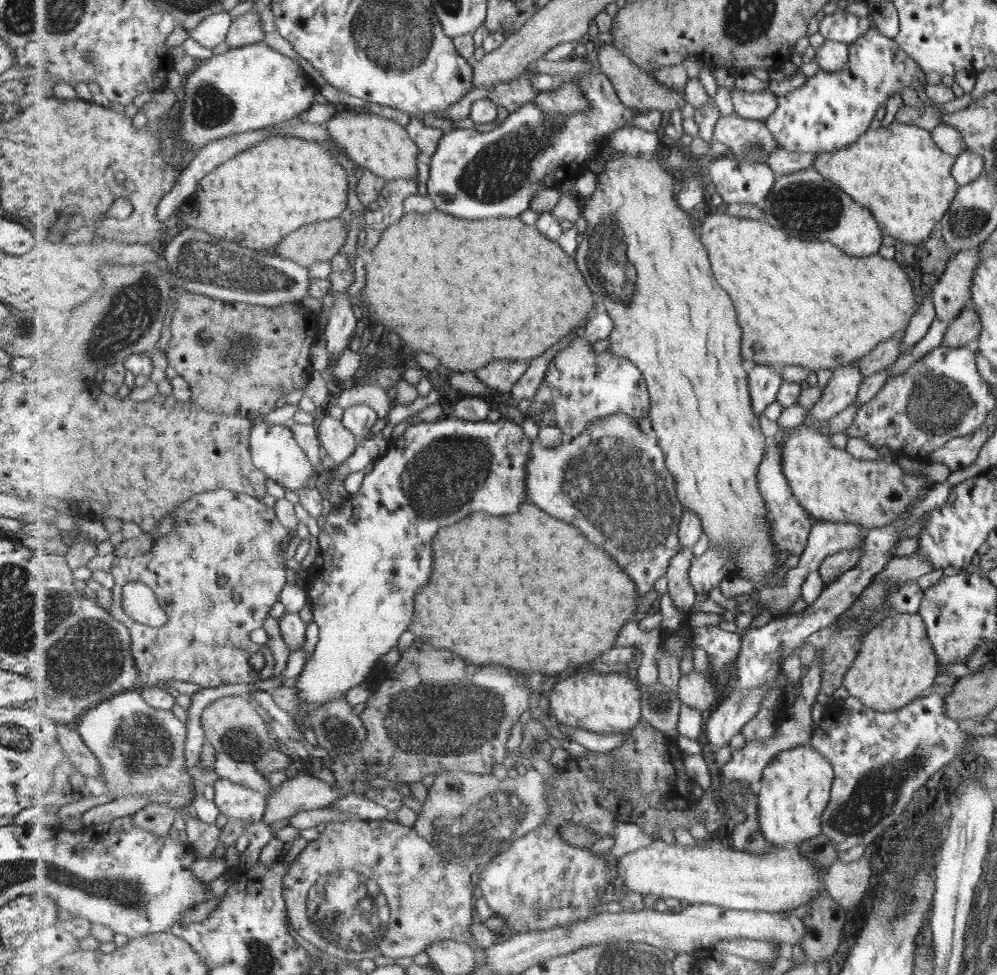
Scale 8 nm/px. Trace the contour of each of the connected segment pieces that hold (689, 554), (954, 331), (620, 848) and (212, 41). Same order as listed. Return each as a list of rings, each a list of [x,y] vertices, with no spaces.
[[[689,547],[683,549],[671,560],[670,567],[666,574],[668,584],[669,597],[673,600],[673,604],[679,612],[687,616],[691,612],[691,606],[695,604],[695,600],[699,599],[694,586],[690,581],[690,568],[692,566],[693,550]]]
[[[970,305],[963,306],[961,312],[945,328],[942,342],[951,348],[959,348],[978,338],[981,319]]]
[[[617,824],[617,834],[613,838],[612,847],[603,855],[609,862],[615,862],[623,855],[645,848],[656,840],[650,833],[641,832],[641,825],[637,824]]]
[[[227,12],[211,14],[197,28],[191,29],[188,33],[190,38],[193,38],[203,48],[215,48],[217,44],[226,42],[233,20],[234,17]]]

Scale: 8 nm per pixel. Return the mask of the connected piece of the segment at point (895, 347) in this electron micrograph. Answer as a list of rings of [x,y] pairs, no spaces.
[[[902,333],[891,336],[889,340],[879,343],[879,346],[873,352],[859,360],[859,368],[861,368],[865,379],[885,370],[898,358],[902,338]]]

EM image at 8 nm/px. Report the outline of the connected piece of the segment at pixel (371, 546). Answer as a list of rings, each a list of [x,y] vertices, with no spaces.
[[[455,416],[445,419],[437,419],[433,422],[423,422],[413,424],[400,437],[394,437],[390,441],[387,454],[383,455],[375,464],[372,471],[364,476],[359,490],[349,498],[348,509],[340,513],[339,508],[335,507],[331,513],[327,515],[327,521],[323,525],[317,536],[319,548],[315,558],[315,562],[309,568],[309,603],[312,606],[314,622],[318,625],[319,636],[315,650],[309,659],[306,660],[302,672],[297,677],[296,688],[300,697],[297,719],[294,722],[302,734],[309,728],[309,718],[311,713],[323,709],[329,702],[345,697],[349,690],[357,688],[360,682],[365,682],[371,672],[373,666],[380,665],[381,656],[389,654],[393,648],[399,644],[399,637],[409,630],[409,626],[413,624],[415,618],[415,596],[429,584],[431,574],[433,574],[433,564],[435,564],[435,552],[433,552],[433,538],[439,534],[441,528],[445,526],[453,526],[459,520],[463,520],[465,516],[469,516],[471,512],[491,512],[491,514],[515,514],[521,510],[523,503],[528,502],[527,496],[527,460],[531,454],[530,437],[526,435],[520,426],[507,420],[499,422],[480,421],[470,422],[470,420],[461,420]]]

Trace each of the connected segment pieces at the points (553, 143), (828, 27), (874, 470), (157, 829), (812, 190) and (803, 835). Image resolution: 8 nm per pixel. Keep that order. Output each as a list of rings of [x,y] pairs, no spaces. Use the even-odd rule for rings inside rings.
[[[594,64],[589,73],[577,74],[575,83],[581,87],[590,104],[589,110],[571,114],[571,118],[551,116],[549,112],[539,109],[539,104],[532,101],[523,104],[519,110],[509,113],[507,118],[491,131],[478,132],[469,128],[453,128],[447,131],[439,142],[429,166],[427,194],[434,200],[435,209],[469,220],[501,218],[501,216],[519,218],[520,214],[530,209],[530,203],[535,199],[537,192],[547,188],[553,189],[564,181],[575,180],[587,169],[587,164],[595,160],[601,151],[597,137],[605,137],[625,126],[644,128],[651,132],[657,132],[663,126],[663,111],[632,112],[631,108],[623,104],[610,77],[598,64]]]
[[[836,9],[831,14],[825,14],[819,22],[819,32],[825,40],[835,40],[849,46],[867,34],[871,28],[873,20],[869,16],[855,16],[845,9]]]
[[[807,426],[783,428],[779,431],[787,433],[783,442],[783,473],[789,479],[793,494],[801,506],[810,512],[815,520],[827,522],[853,522],[863,526],[865,530],[881,528],[898,520],[899,514],[910,508],[910,500],[919,496],[923,488],[935,483],[930,482],[925,474],[911,470],[907,473],[897,462],[892,460],[859,460],[844,448],[835,445],[834,438],[825,436],[819,429]]]
[[[147,804],[133,814],[133,823],[143,829],[149,829],[157,835],[167,836],[177,817],[178,810],[175,807]]]
[[[813,167],[780,176],[767,195],[763,205],[764,219],[801,240],[829,242],[842,248],[847,254],[868,257],[879,252],[881,232],[879,223],[869,208],[859,205],[855,199]]]
[[[809,744],[776,755],[763,774],[758,794],[759,825],[767,840],[773,845],[791,842],[797,849],[801,843],[821,835],[823,813],[830,803],[835,777],[833,764]]]

